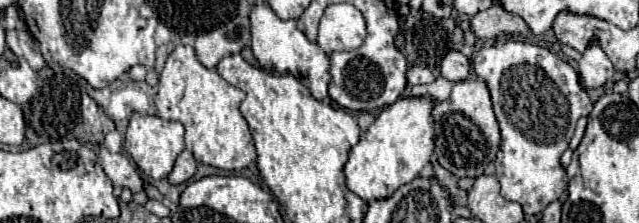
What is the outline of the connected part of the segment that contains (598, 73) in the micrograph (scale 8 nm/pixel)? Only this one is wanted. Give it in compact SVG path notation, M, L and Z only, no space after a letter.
M594 45L578 61L578 73L586 89L598 89L604 87L614 77L614 67L606 53Z

